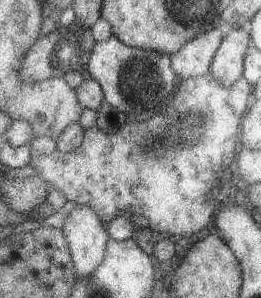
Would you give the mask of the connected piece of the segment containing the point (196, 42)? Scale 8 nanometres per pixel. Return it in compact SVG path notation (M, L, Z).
M218 26L196 35L172 54L171 67L179 80L206 74L223 38L224 34Z

